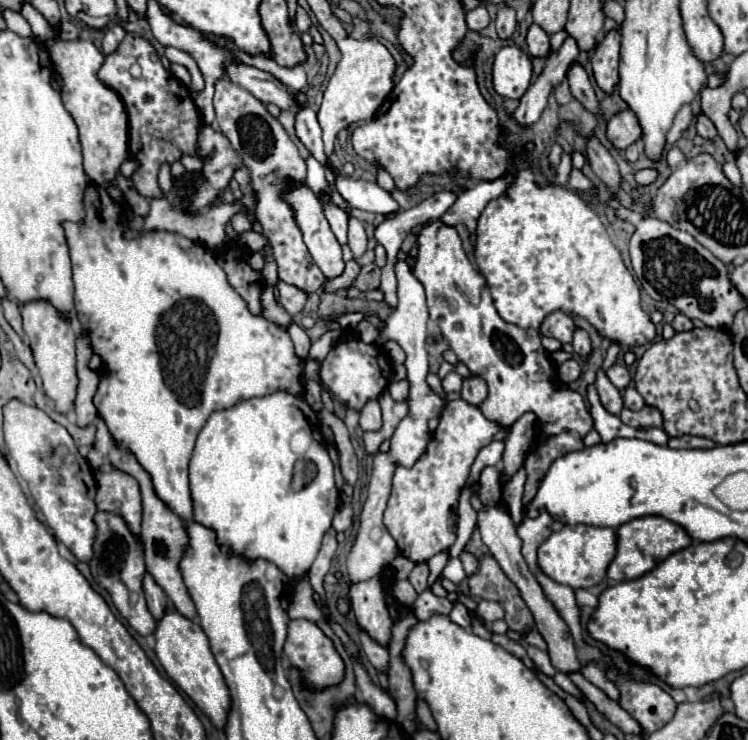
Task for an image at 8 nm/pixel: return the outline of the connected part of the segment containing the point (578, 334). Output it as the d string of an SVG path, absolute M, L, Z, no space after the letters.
M581 328L575 330L575 336L573 336L573 348L575 348L575 354L581 358L581 360L587 360L589 352L591 352L591 340L589 340L589 334Z

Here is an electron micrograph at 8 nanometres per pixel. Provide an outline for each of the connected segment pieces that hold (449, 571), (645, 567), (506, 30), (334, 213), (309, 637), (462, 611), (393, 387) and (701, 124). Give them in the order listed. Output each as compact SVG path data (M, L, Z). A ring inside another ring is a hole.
M451 558L441 576L443 576L443 578L449 578L453 584L459 584L467 574L465 574L465 570L463 570L461 560L459 560L459 558Z
M661 516L635 518L635 520L617 528L617 554L607 568L607 578L617 580L617 582L639 578L643 574L647 574L649 570L653 570L669 554L673 554L677 550L683 550L689 544L691 544L691 538L687 536L687 532L681 526L669 522Z
M503 6L497 10L497 18L495 18L495 24L497 24L497 34L501 40L507 40L513 32L515 32L515 26L517 26L517 20L515 20L515 10L511 6Z
M319 194L319 200L321 200L321 206L323 206L323 212L325 212L325 218L333 230L333 234L337 236L339 244L347 244L347 214L337 208L327 194Z
M291 620L289 622L289 636L285 642L285 654L293 666L303 670L305 682L317 690L323 690L331 684L339 684L343 680L345 666L343 666L341 656L335 652L333 642L309 620Z
M457 602L457 604L453 606L453 610L451 610L449 618L451 618L455 624L459 624L461 628L469 628L469 626L471 626L469 612L467 612L467 608L465 608L461 602Z
M391 380L387 390L389 390L393 400L407 400L409 398L409 388L411 388L409 380Z
M699 112L697 114L697 134L699 136L703 136L703 138L713 138L713 136L717 136L717 130L715 130L715 126L713 126L713 122L703 114L703 112Z

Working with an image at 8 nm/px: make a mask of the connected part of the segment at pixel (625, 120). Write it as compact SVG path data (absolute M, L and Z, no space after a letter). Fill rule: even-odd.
M623 110L619 114L615 114L609 122L607 122L607 138L613 142L615 148L625 150L627 146L631 146L633 142L641 140L643 130L641 124L635 116L635 112L631 110Z

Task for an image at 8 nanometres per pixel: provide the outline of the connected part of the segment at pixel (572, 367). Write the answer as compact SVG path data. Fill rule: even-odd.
M573 358L567 360L567 362L563 362L563 364L559 366L559 378L561 378L565 384L577 380L579 374L581 374L581 366L579 366L579 362L573 360Z

